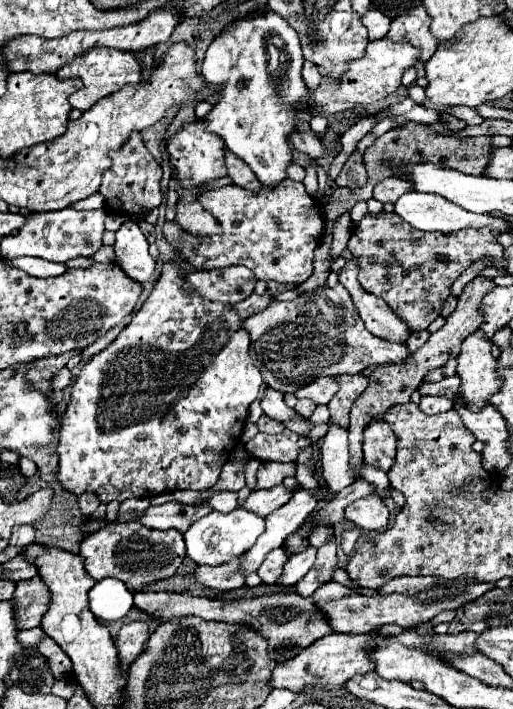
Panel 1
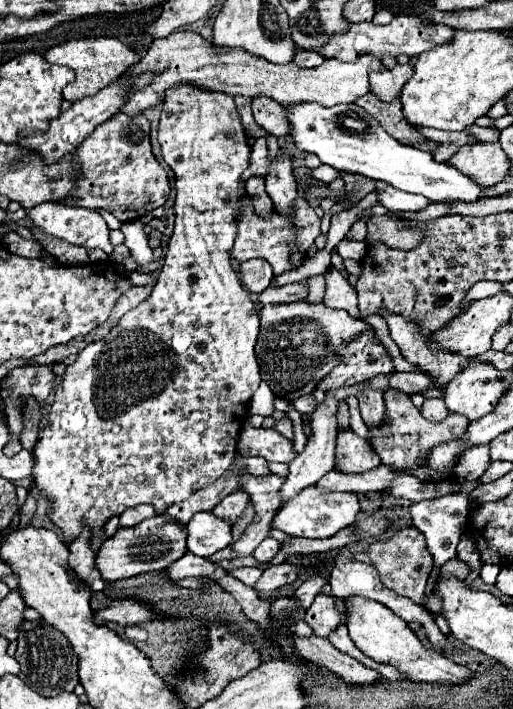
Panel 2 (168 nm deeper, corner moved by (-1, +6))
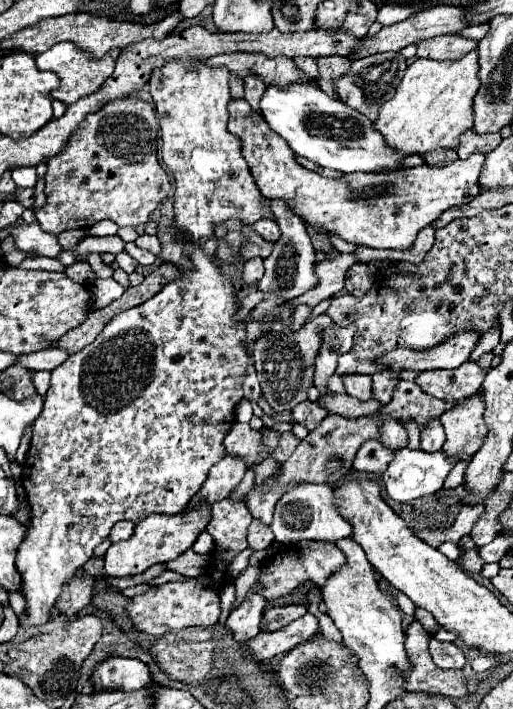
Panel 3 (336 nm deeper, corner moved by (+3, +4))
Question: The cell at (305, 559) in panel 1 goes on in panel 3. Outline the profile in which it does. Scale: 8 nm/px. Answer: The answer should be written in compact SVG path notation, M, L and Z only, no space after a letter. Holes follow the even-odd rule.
M249 591L245 601L241 603L241 607L237 607L229 615L225 627L229 629L229 633L233 635L233 639L237 643L249 641L259 633L259 623L261 623L261 615L263 615L265 603L267 601L259 593Z

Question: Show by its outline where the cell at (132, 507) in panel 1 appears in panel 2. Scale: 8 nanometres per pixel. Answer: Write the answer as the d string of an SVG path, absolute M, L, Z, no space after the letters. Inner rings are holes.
M145 503L145 505L135 505L135 507L129 507L129 509L125 509L125 511L121 513L119 525L121 525L121 527L133 527L133 525L137 525L137 523L141 523L141 521L153 517L153 515L155 515L153 505L149 505L149 503Z

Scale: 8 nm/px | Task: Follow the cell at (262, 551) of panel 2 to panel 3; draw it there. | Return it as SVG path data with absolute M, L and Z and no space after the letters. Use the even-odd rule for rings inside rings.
M253 519L251 525L249 525L247 541L249 541L249 547L251 547L253 551L269 549L269 545L273 543L273 531L271 531L269 525L261 523L259 519Z

